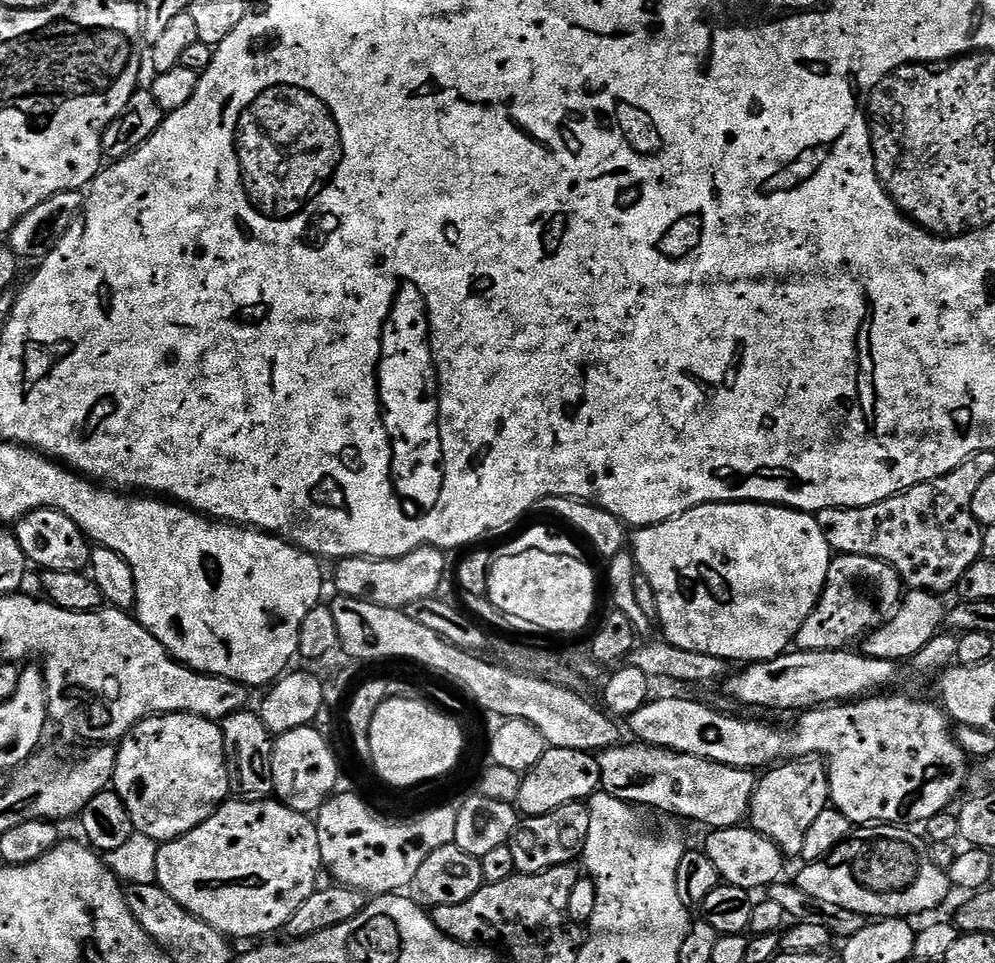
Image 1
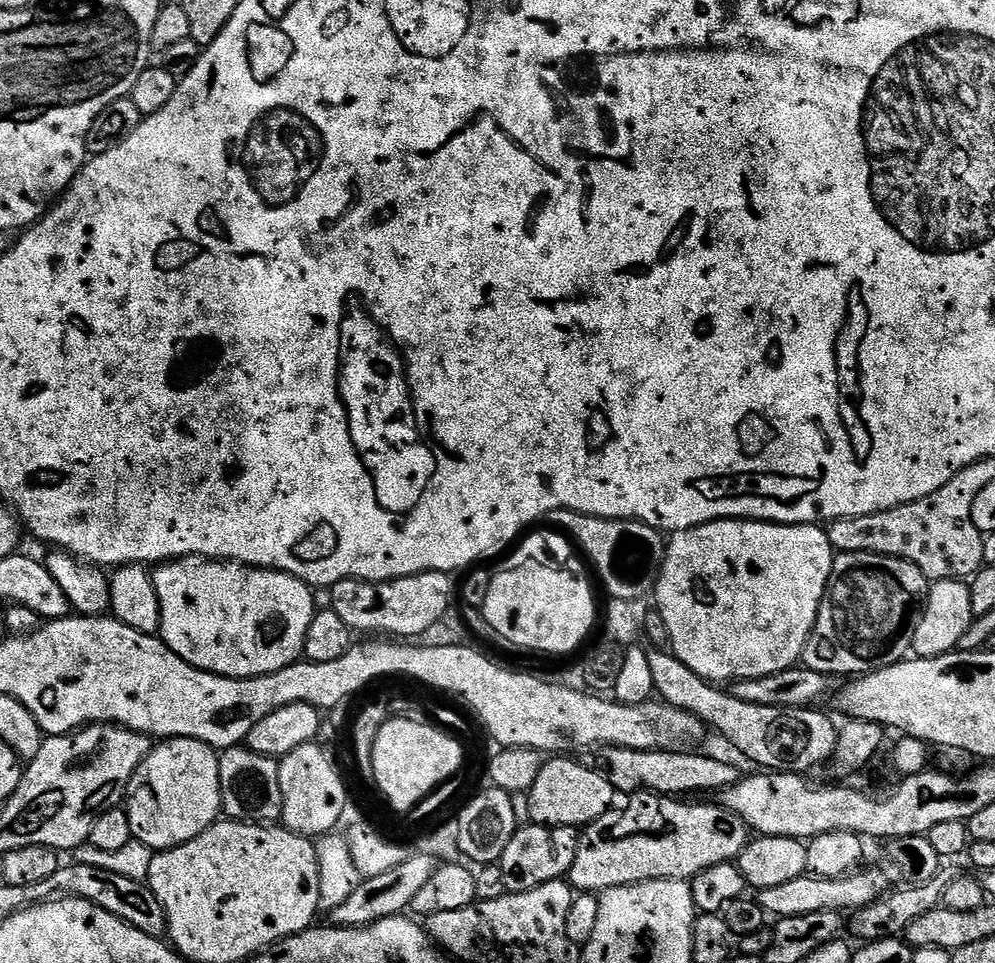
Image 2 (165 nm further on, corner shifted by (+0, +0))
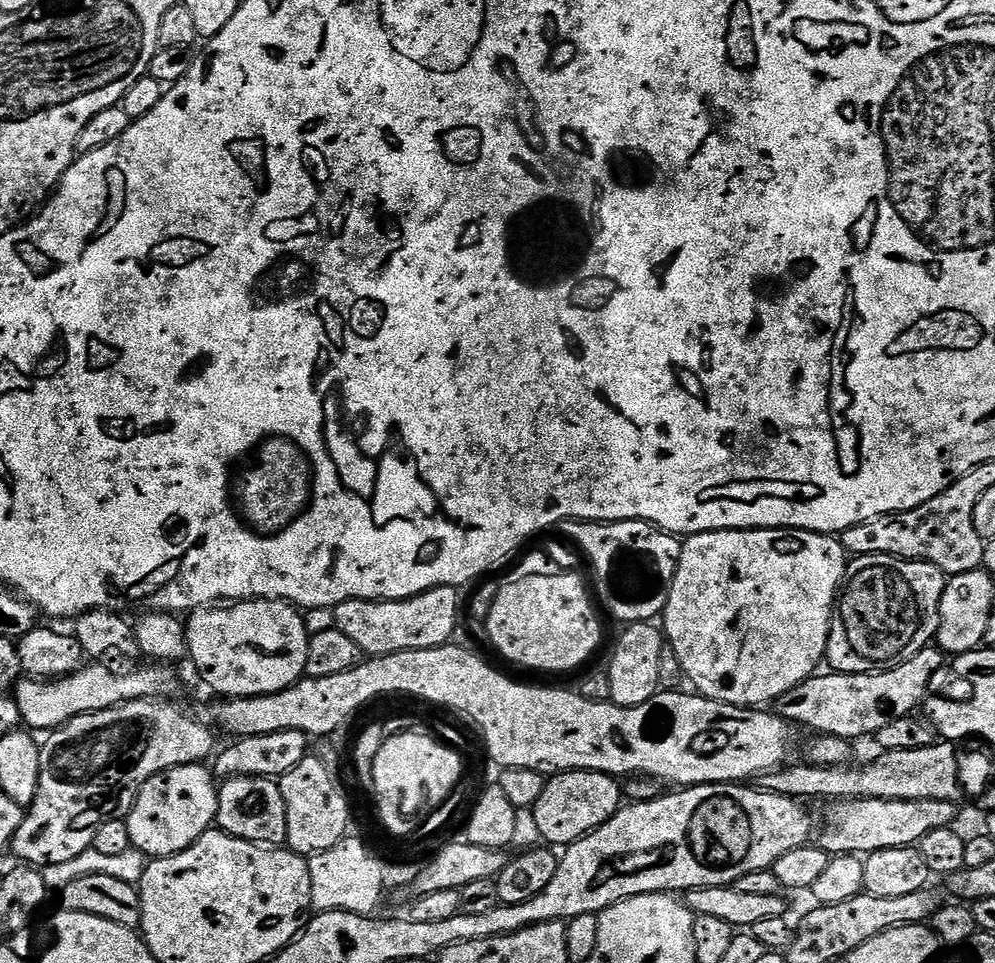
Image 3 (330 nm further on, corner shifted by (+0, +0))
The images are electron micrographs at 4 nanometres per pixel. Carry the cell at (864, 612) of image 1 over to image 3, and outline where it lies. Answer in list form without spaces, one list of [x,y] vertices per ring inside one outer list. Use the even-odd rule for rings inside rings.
[[[858,556],[848,561],[832,613],[826,664],[833,672],[866,674],[898,666],[936,639],[946,577],[925,560]]]

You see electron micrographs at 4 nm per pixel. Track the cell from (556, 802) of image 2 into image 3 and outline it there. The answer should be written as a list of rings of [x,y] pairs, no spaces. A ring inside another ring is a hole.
[[[558,772],[549,775],[544,781],[542,798],[538,798],[538,802],[532,807],[543,843],[548,846],[557,846],[556,844],[567,846],[575,840],[582,839],[587,832],[592,832],[598,826],[610,822],[610,818],[614,818],[614,814],[622,806],[620,784],[621,781],[617,777],[607,776],[604,772]]]

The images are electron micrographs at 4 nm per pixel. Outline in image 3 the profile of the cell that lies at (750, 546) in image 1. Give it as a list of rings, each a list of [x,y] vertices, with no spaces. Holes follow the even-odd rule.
[[[727,528],[721,532],[699,532],[697,536],[687,537],[680,545],[680,561],[676,563],[670,598],[662,613],[662,631],[666,642],[674,648],[674,653],[681,662],[681,670],[687,683],[692,683],[696,687],[693,689],[708,700],[747,708],[771,705],[779,696],[786,694],[786,690],[798,686],[803,680],[809,680],[819,669],[816,667],[822,664],[828,651],[832,613],[844,582],[848,561],[849,557],[835,535],[807,532],[805,528]]]

